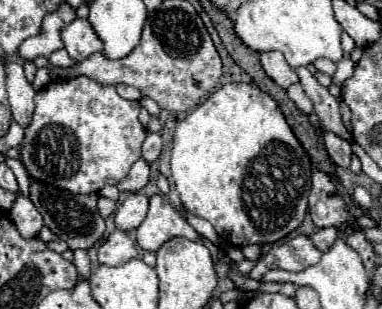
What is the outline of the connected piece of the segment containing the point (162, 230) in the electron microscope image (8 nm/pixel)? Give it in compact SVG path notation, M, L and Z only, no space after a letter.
M152 195L148 215L142 221L142 225L136 229L138 245L142 249L156 251L162 243L174 237L186 237L190 241L200 239L196 229L176 213L166 195Z

